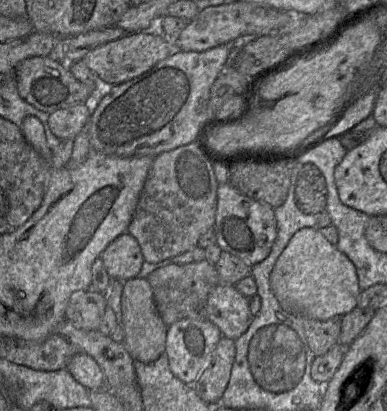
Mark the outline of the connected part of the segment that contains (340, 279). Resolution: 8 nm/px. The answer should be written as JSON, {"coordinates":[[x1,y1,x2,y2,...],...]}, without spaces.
{"coordinates":[[302,228,290,239,270,274,270,286,280,306,297,317,341,318,357,307,360,294,356,268,317,228]]}

